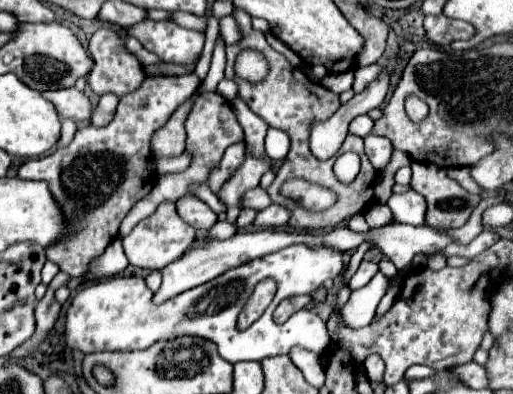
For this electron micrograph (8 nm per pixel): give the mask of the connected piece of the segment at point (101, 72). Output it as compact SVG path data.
M104 25L92 35L92 39L90 39L90 55L94 59L94 69L88 75L88 85L96 95L114 93L116 97L124 97L124 95L136 91L142 85L142 81L144 81L142 65L134 55L130 55L126 51L122 33L118 33L114 27Z

